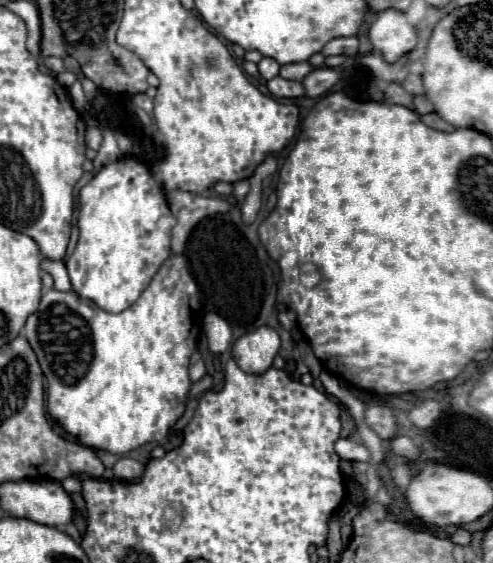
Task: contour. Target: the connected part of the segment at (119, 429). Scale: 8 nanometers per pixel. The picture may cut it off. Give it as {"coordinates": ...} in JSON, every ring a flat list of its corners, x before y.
{"coordinates":[[170,256,162,268,158,270,158,274,154,276,154,280,148,284,148,288,142,292,142,296,124,312,120,314,110,314,106,310,94,308,88,302,80,300,80,296,76,292,58,292,58,290,46,290,42,294,40,300,40,308,38,312,34,312,24,330,22,336,26,336,28,344,34,348,34,354,38,356,38,362,42,366,42,372,46,376,48,382,48,414,50,418,62,426,62,430,66,430,70,436,74,436,80,444,86,444,88,448,98,448,98,450,106,450,110,454,126,454,142,444,148,442,160,442,166,438,168,430,182,418,184,410,186,410,186,402,188,402,188,392,190,392,190,376,188,376,188,362,190,362,190,354,196,348,198,342,198,334,200,334,200,324,202,324,202,316,200,316,200,296,198,296,198,288,188,272,188,262,184,256]]}

